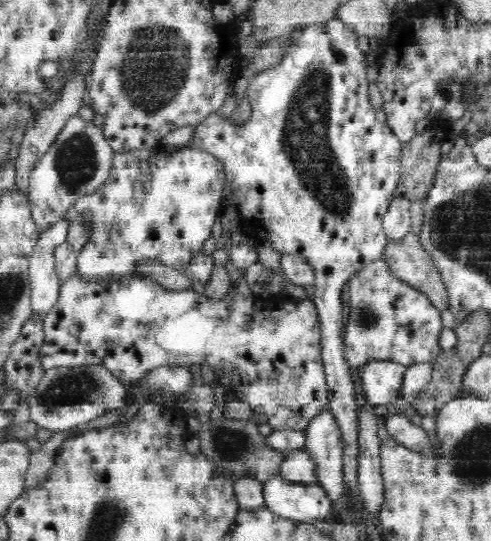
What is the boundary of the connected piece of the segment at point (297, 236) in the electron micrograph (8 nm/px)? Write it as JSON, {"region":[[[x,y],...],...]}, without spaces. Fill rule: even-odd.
{"region":[[[337,17],[330,19],[328,22],[307,24],[301,29],[302,33],[297,41],[286,51],[285,57],[275,66],[265,71],[259,72],[255,77],[251,78],[248,83],[247,97],[250,100],[252,108],[251,117],[240,126],[235,126],[231,120],[225,118],[220,111],[217,111],[203,121],[194,126],[194,135],[188,143],[188,147],[204,148],[211,155],[215,155],[217,159],[223,162],[225,168],[225,194],[222,205],[231,204],[241,213],[241,217],[245,219],[255,219],[255,227],[258,229],[258,240],[268,241],[275,251],[280,254],[296,254],[301,255],[305,261],[315,270],[315,291],[314,304],[319,316],[321,328],[321,351],[324,372],[326,375],[327,387],[329,388],[329,405],[335,416],[335,422],[341,430],[343,443],[343,460],[345,475],[345,493],[349,500],[349,506],[355,512],[353,519],[359,525],[364,517],[362,499],[360,498],[360,490],[358,487],[358,423],[357,423],[357,399],[354,397],[353,380],[349,378],[349,364],[345,361],[345,346],[342,345],[343,331],[343,285],[349,281],[349,277],[355,275],[362,269],[363,264],[373,263],[375,259],[382,259],[388,243],[388,237],[382,228],[383,215],[387,211],[389,204],[396,197],[396,189],[400,179],[402,178],[400,155],[402,149],[402,141],[388,128],[383,122],[378,122],[375,116],[377,111],[373,109],[369,101],[367,92],[367,54],[359,49],[359,36],[353,30]]]}

